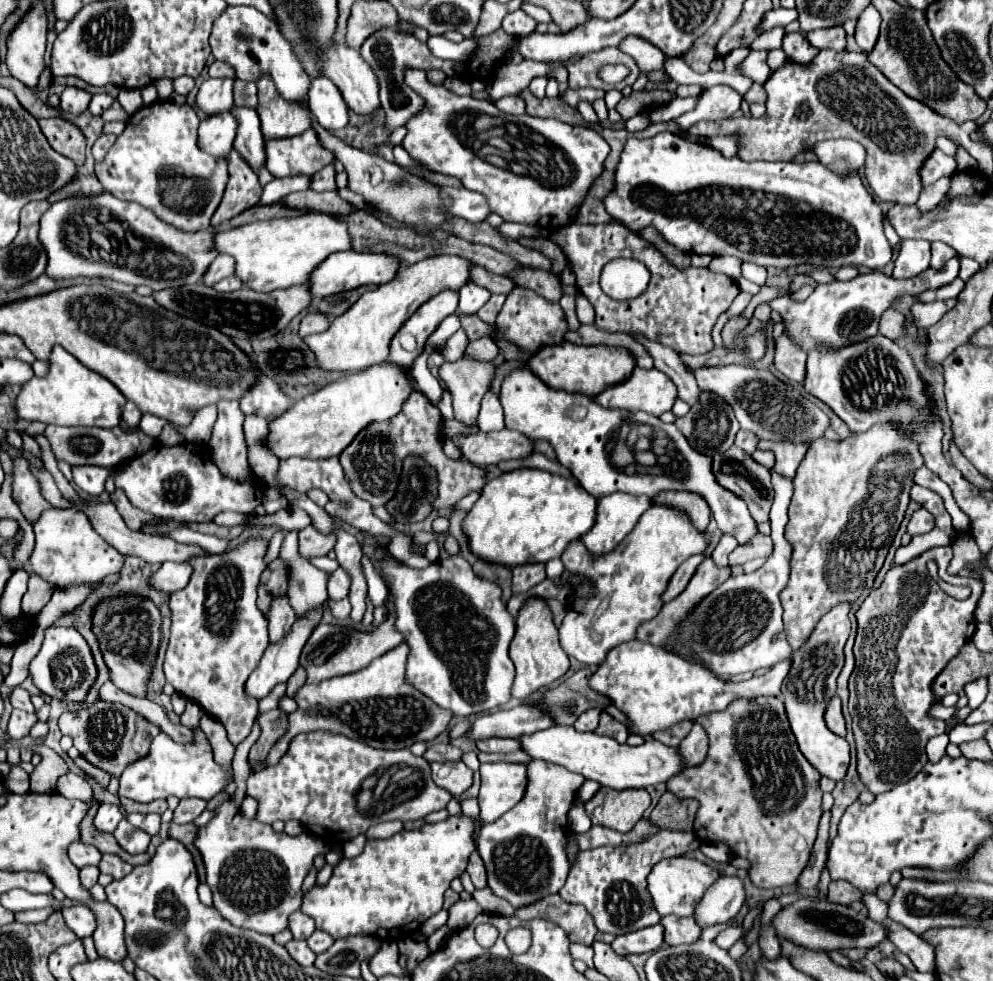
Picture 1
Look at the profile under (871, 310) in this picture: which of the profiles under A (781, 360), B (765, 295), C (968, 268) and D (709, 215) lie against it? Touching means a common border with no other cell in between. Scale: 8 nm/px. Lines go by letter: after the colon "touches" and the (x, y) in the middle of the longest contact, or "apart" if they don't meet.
A: touches (795, 342)
B: touches (778, 297)
C: touches (959, 266)
D: touches (873, 270)

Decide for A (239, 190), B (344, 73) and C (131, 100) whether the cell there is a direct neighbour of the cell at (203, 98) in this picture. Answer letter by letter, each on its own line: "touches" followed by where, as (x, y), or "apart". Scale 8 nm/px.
A: apart
B: apart
C: apart

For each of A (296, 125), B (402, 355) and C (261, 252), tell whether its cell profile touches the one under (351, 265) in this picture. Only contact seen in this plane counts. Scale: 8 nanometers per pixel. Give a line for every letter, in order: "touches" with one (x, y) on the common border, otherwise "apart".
A: apart
B: apart
C: touches (324, 259)

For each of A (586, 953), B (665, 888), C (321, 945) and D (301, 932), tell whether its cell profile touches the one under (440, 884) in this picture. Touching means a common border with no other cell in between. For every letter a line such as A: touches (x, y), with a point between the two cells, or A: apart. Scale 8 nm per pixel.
A: apart
B: apart
C: touches (326, 932)
D: touches (310, 916)

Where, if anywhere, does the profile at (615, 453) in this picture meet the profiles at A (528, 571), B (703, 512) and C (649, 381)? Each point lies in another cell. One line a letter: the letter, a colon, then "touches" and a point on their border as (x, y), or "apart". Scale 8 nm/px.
A: apart
B: touches (695, 493)
C: touches (623, 409)

